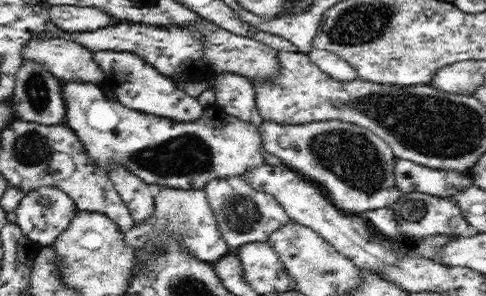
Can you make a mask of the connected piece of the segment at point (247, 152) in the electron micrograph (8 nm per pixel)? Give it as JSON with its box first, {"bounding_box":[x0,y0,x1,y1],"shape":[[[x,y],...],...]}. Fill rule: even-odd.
{"bounding_box":[62,83,266,190],"shape":[[[67,83],[62,87],[65,113],[62,123],[75,134],[84,157],[106,177],[115,167],[122,167],[147,185],[159,184],[188,190],[201,190],[211,178],[244,175],[266,164],[263,136],[257,124],[229,115],[223,107],[205,108],[199,118],[174,121],[157,115],[144,114],[125,107],[115,98],[108,99],[100,86],[92,83]]]}

